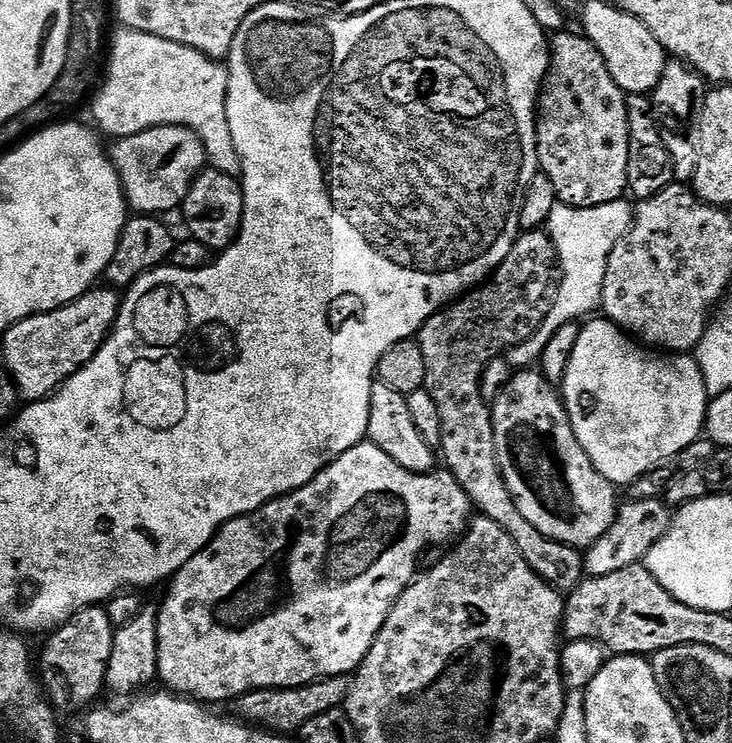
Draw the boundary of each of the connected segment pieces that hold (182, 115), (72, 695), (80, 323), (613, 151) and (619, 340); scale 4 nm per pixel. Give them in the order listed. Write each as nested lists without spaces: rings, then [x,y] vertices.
[[[120,30],[113,40],[111,37],[110,48],[111,44],[108,77],[100,93],[99,88],[95,93],[96,101],[92,104],[95,127],[111,138],[133,136],[154,126],[189,128],[202,138],[211,167],[222,174],[239,177],[240,159],[238,150],[234,150],[234,138],[230,138],[230,122],[226,118],[227,67],[190,46],[145,32]]]
[[[93,606],[73,612],[65,624],[61,624],[45,639],[49,640],[45,642],[40,656],[38,652],[38,679],[48,703],[52,705],[57,713],[83,713],[93,703],[91,700],[99,694],[100,690],[103,691],[105,687],[104,674],[110,660],[110,650],[114,646],[115,633],[116,628],[113,627],[106,608],[104,606]]]
[[[111,286],[93,287],[91,290],[79,296],[74,302],[70,302],[61,308],[55,308],[49,312],[40,312],[37,316],[27,316],[25,320],[11,324],[2,334],[4,340],[3,367],[12,375],[12,381],[16,383],[19,399],[24,402],[47,400],[52,393],[59,390],[82,366],[86,366],[98,354],[98,350],[104,345],[112,327],[116,325],[116,315],[120,313],[121,293]]]
[[[561,30],[551,37],[550,55],[548,57],[548,73],[540,85],[540,99],[536,105],[536,163],[539,171],[550,182],[554,182],[554,194],[559,203],[571,208],[589,208],[590,206],[606,206],[606,202],[625,199],[628,192],[628,155],[630,154],[630,138],[628,137],[628,96],[610,78],[610,70],[606,70],[606,62],[602,54],[590,42],[587,36],[579,31]]]
[[[592,318],[581,327],[578,334],[578,346],[574,346],[574,354],[570,354],[570,362],[568,369],[564,375],[564,383],[562,385],[562,399],[564,406],[568,410],[568,417],[572,423],[574,434],[578,438],[578,442],[582,442],[582,450],[586,450],[586,454],[590,458],[590,462],[594,462],[596,469],[610,481],[614,486],[630,486],[638,478],[642,478],[642,474],[653,472],[655,468],[667,465],[668,460],[675,461],[680,453],[686,450],[686,446],[690,446],[690,442],[701,439],[702,433],[705,431],[704,417],[708,414],[708,401],[710,399],[704,379],[702,378],[702,370],[700,363],[688,354],[661,354],[656,350],[649,350],[645,345],[637,342],[628,333],[623,332],[617,324],[613,324],[607,318]]]

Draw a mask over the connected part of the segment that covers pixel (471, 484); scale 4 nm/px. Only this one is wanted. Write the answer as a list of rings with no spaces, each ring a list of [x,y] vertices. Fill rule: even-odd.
[[[537,230],[534,232],[521,231],[517,236],[510,254],[483,284],[467,291],[463,296],[455,299],[450,304],[445,304],[440,311],[435,312],[418,333],[418,343],[422,350],[422,359],[426,361],[426,382],[424,389],[434,398],[438,409],[438,415],[442,418],[442,442],[438,449],[442,457],[442,464],[446,471],[451,474],[466,490],[469,502],[479,515],[490,518],[490,522],[498,522],[506,534],[518,546],[518,554],[542,578],[551,588],[555,588],[561,594],[572,592],[585,579],[583,555],[569,544],[559,544],[550,538],[543,536],[518,510],[514,498],[504,481],[504,475],[498,462],[496,443],[494,442],[494,422],[492,421],[492,409],[484,400],[480,379],[486,366],[494,359],[503,357],[509,348],[526,342],[542,326],[546,314],[550,314],[550,306],[554,306],[556,291],[560,285],[560,260],[556,256],[554,242],[548,237],[547,231]]]

